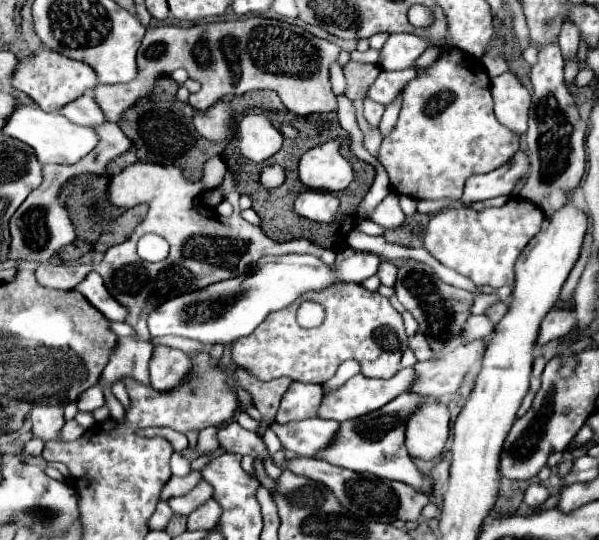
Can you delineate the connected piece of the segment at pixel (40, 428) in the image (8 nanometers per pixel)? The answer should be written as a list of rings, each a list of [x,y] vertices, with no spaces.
[[[34,406],[28,416],[32,420],[34,436],[40,436],[44,442],[58,440],[60,428],[64,426],[62,406]]]

